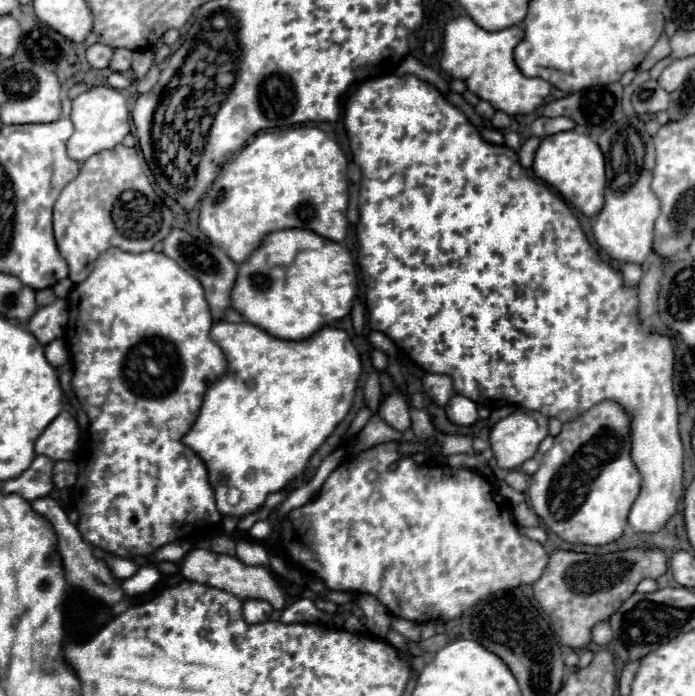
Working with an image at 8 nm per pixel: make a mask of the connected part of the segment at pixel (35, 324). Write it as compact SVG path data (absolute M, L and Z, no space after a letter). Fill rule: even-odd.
M56 298L54 302L36 310L28 324L28 330L38 338L40 344L48 344L54 338L62 338L66 322L68 322L66 298Z

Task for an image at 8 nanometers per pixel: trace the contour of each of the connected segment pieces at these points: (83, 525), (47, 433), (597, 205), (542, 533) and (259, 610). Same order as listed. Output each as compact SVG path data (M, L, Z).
M108 248L96 260L92 274L84 282L80 282L72 288L68 302L70 302L70 322L66 328L66 344L68 344L68 352L70 352L70 362L72 362L72 388L74 388L76 398L80 400L84 412L90 418L90 428L88 428L90 440L88 440L88 448L86 448L90 462L84 462L86 466L82 468L82 474L80 474L82 478L78 478L78 482L76 482L76 488L78 488L76 508L78 508L78 512L82 512L80 520L78 520L78 530L82 532L84 540L90 542L92 546L98 546L116 556L132 558L132 556L148 556L154 550L158 550L160 546L176 540L174 516L196 516L196 520L202 520L204 524L220 524L222 516L216 510L214 492L208 482L208 470L206 470L204 462L190 448L186 448L180 442L198 416L200 402L202 402L204 390L208 388L208 382L214 382L216 378L220 378L220 374L224 374L224 366L226 366L224 352L210 338L212 316L208 314L210 308L204 300L204 290L202 290L200 282L196 282L196 278L192 278L190 274L184 274L184 270L180 270L180 266L176 266L176 262L172 262L172 258L164 256L162 252L148 250L148 252L140 252L140 254L130 254L120 248Z
M62 410L36 440L36 454L52 460L72 460L78 448L78 426L68 410Z
M568 130L546 136L534 156L534 174L556 188L566 202L570 202L584 216L596 216L604 206L604 154L600 146L584 132Z
M518 526L518 532L522 534L522 536L528 536L528 538L532 538L532 540L536 540L536 542L544 542L546 540L546 530L544 528L524 528L524 526Z
M244 600L244 620L248 624L256 624L256 622L266 622L272 614L272 606L264 600Z

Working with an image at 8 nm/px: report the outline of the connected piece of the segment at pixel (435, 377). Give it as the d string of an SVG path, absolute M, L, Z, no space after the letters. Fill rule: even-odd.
M424 374L422 382L424 382L424 392L438 406L446 406L448 398L452 398L452 394L454 394L452 378L446 374Z

